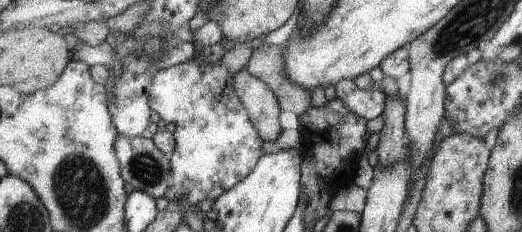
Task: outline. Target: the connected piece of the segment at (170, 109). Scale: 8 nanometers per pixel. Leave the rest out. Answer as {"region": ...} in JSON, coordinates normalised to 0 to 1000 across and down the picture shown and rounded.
{"region":[[[356,259],[352,272],[307,293],[291,319],[291,345],[280,388],[284,461],[318,534],[331,530],[337,547],[331,573],[335,638],[328,659],[326,724],[328,806],[341,871],[352,866],[375,888],[387,862],[410,866],[431,823],[458,793],[504,677],[504,603],[483,522],[475,517],[473,483],[452,422],[444,371],[446,336],[437,328],[433,293],[418,284],[418,272],[402,280],[379,259]]]}

